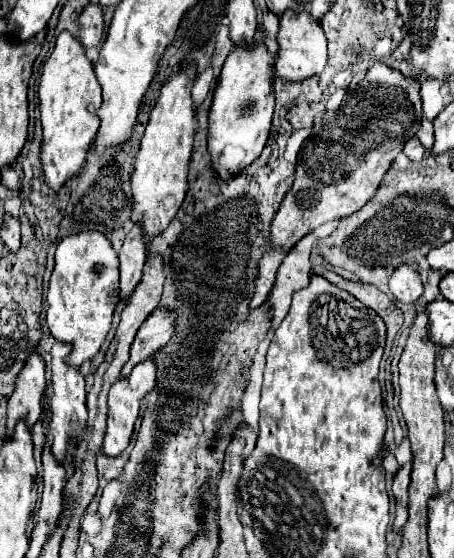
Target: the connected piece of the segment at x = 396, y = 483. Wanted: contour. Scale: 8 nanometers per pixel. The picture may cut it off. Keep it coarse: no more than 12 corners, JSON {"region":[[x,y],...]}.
{"region":[[412,462],[400,466],[392,480],[396,498],[394,530],[408,520],[408,484]]}

